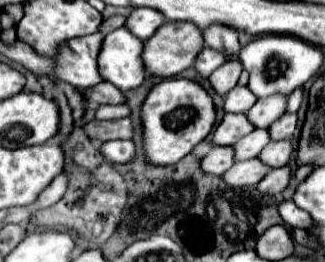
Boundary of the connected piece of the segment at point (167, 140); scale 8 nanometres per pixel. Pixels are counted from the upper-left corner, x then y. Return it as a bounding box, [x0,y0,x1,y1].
[141,79,215,165]

